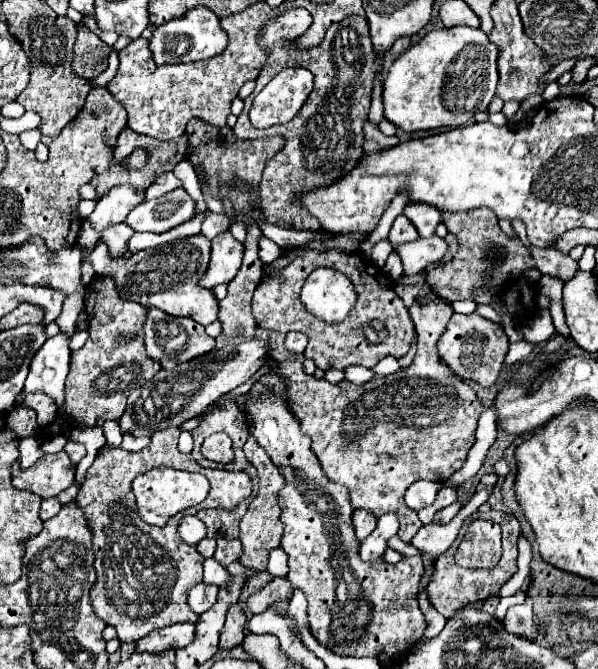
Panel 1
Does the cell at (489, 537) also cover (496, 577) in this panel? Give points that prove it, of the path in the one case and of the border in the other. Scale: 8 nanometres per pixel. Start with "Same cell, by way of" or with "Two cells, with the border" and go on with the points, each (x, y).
Two cells, with the border (459, 544), (456, 551), (456, 563), (459, 566), (470, 570), (491, 570), (491, 568), (497, 566), (502, 554), (502, 532), (498, 522), (483, 518)

